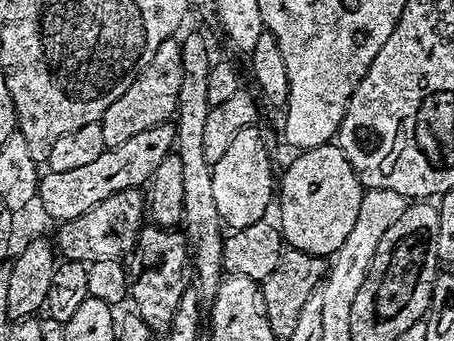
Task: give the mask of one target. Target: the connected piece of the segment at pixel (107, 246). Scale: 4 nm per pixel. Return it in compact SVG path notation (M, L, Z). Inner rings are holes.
M138 188L121 190L117 194L112 194L109 198L105 198L105 202L97 202L97 206L85 210L85 214L81 214L72 220L62 221L62 223L58 225L59 233L53 236L53 244L57 249L58 255L62 257L63 260L90 262L93 260L100 260L101 258L123 258L134 250L135 243L139 237L139 231L143 229L144 223L144 193Z

